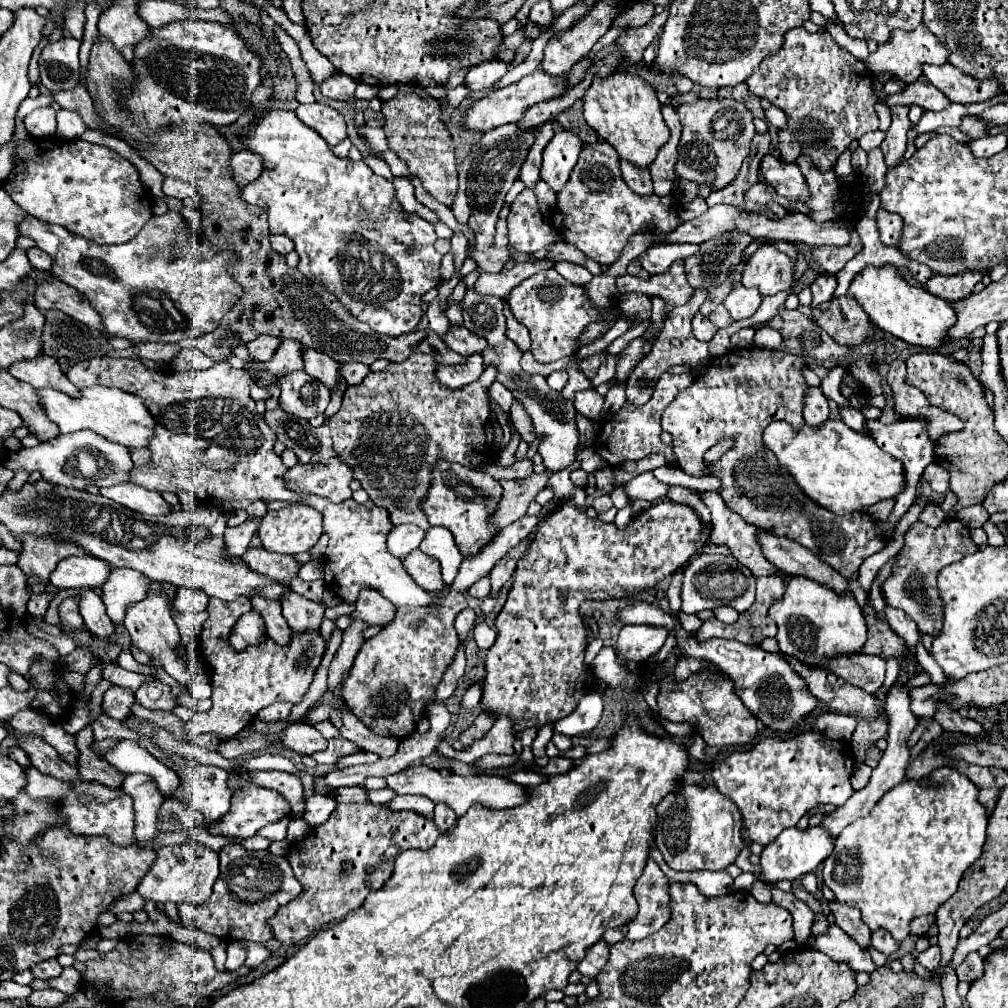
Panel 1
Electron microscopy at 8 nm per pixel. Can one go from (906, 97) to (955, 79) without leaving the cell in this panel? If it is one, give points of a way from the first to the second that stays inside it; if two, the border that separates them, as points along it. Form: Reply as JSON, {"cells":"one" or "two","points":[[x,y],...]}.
{"cells":"two","points":[[923,75],[932,84],[934,84],[934,86],[937,86],[951,100],[951,103]]}

